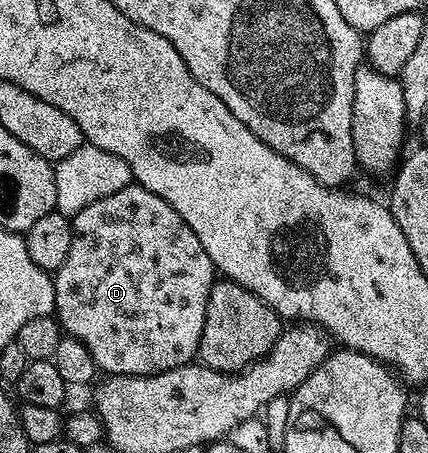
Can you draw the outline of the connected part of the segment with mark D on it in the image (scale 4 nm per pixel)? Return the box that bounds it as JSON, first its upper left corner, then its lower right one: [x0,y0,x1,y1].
[53,182,215,376]

